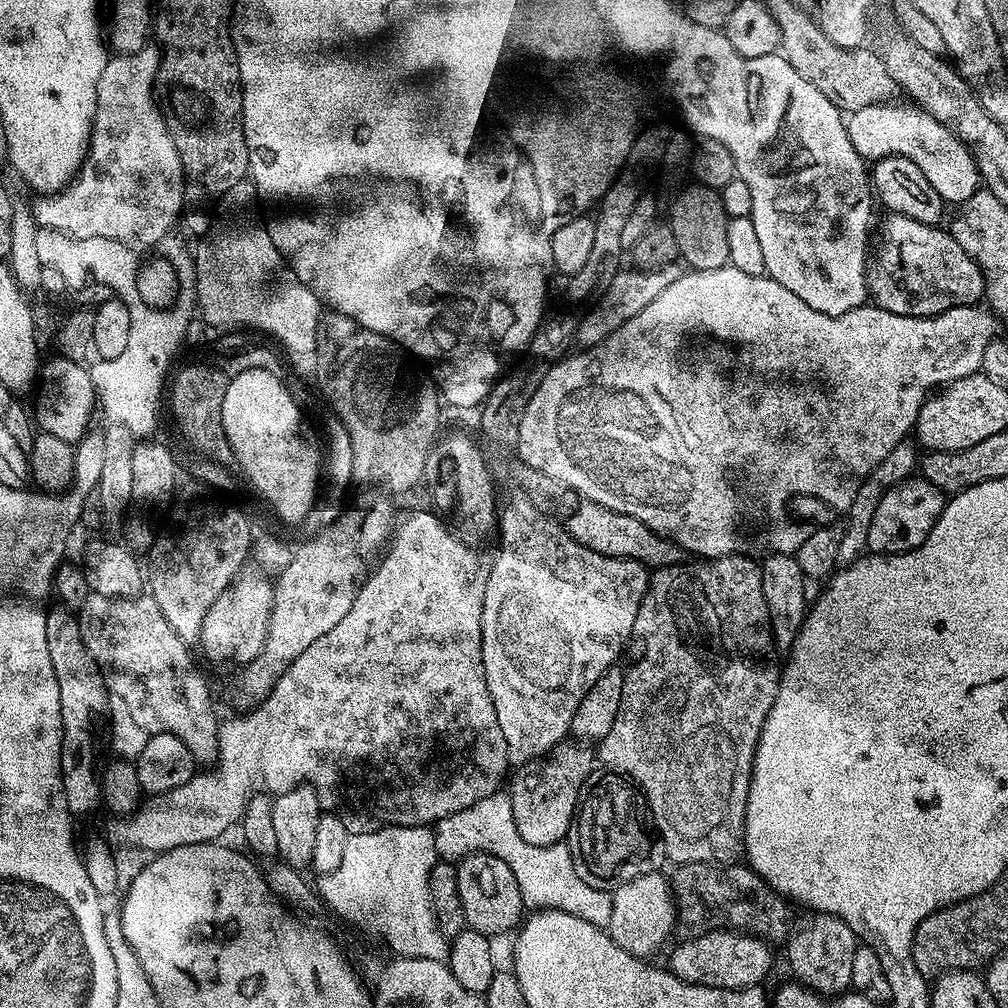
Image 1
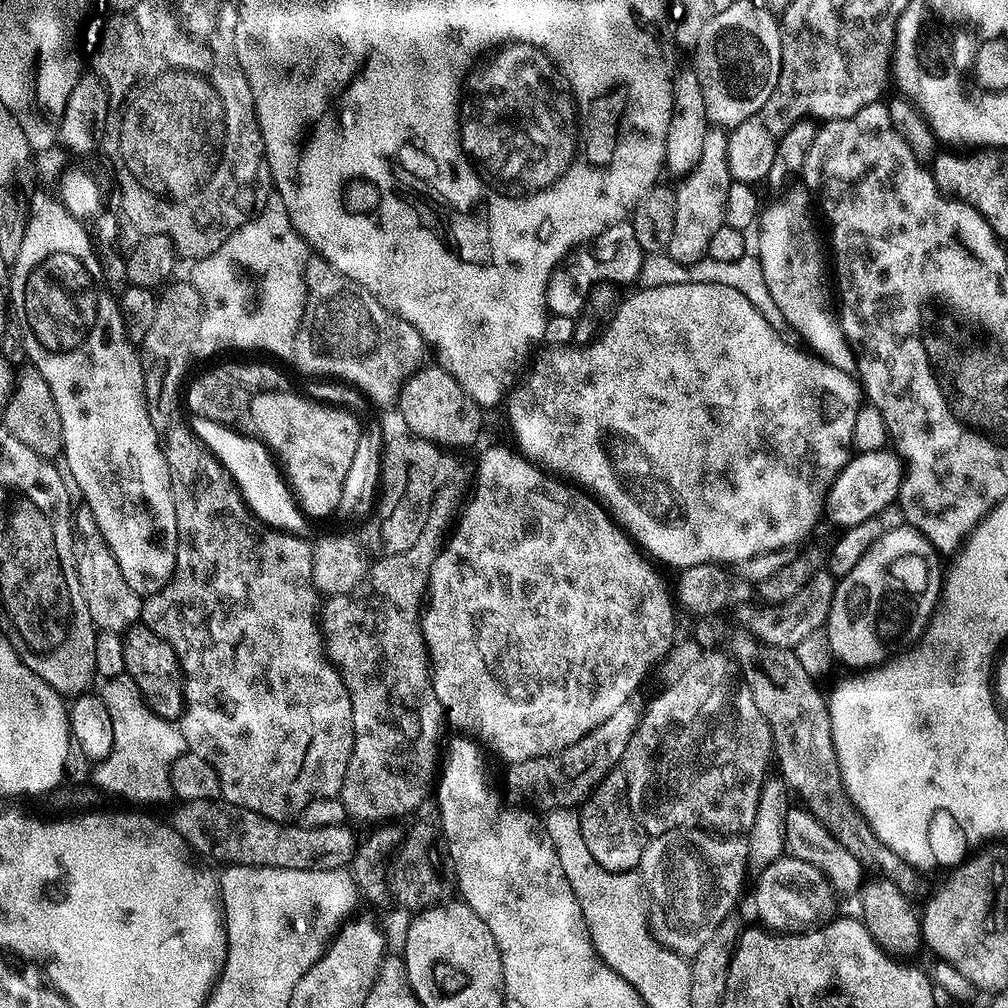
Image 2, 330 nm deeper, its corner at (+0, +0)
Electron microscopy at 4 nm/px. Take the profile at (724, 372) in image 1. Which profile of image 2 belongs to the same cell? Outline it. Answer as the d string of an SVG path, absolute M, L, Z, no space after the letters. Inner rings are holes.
M656 284L633 296L625 295L612 319L589 344L548 348L531 361L526 375L506 400L508 424L516 435L515 447L533 464L599 500L608 509L608 515L653 561L669 564L675 570L699 564L732 566L752 555L799 545L804 542L799 540L815 530L820 516L822 520L832 483L854 455L852 439L860 416L862 385L853 373L838 370L811 351L795 348L790 341L783 340L776 327L741 292L721 284Z

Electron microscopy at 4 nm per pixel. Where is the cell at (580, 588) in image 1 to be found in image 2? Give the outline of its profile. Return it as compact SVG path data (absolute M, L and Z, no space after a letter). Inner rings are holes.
M488 448L480 458L476 472L476 497L472 501L469 499L463 507L430 572L422 623L424 641L433 664L432 685L444 707L447 723L457 724L468 732L476 731L475 739L485 749L488 747L490 751L497 752L508 764L517 764L530 758L551 756L566 746L574 746L574 742L586 738L595 728L602 726L602 722L606 722L606 718L610 718L618 706L629 703L636 687L647 678L648 671L654 666L656 668L673 649L677 609L669 585L667 588L663 578L656 573L657 565L608 515L608 509L599 500L553 478L527 456L509 448Z

